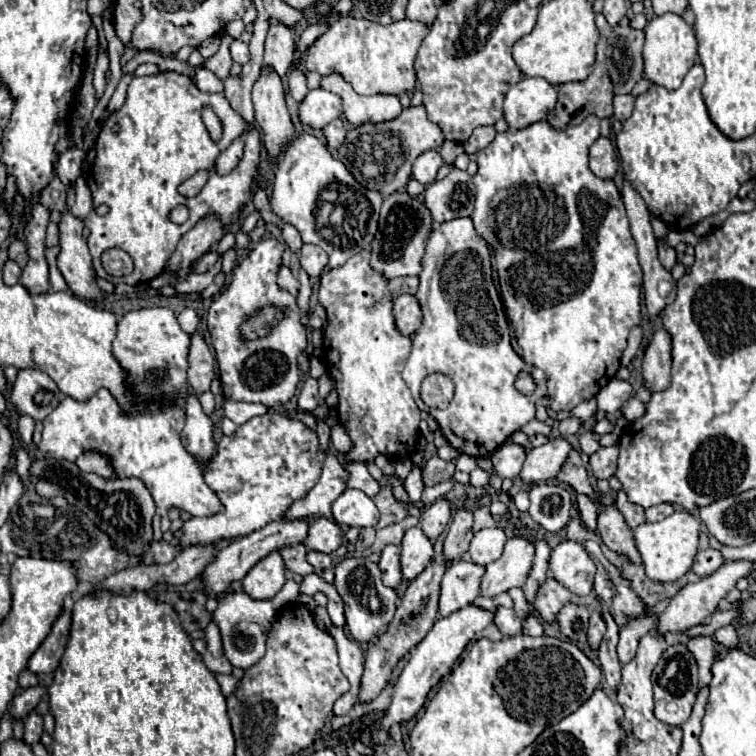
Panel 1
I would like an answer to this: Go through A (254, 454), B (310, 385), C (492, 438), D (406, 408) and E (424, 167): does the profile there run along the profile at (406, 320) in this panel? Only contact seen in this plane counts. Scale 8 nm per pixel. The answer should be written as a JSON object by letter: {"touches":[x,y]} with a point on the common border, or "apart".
{"A":"apart","B":"apart","C":{"touches":[420,314]},"D":{"touches":[394,321]},"E":"apart"}

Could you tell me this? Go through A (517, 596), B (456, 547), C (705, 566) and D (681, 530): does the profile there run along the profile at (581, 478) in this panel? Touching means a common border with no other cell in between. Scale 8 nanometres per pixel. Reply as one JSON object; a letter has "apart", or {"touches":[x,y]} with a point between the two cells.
{"A":"apart","B":"apart","C":"apart","D":"apart"}

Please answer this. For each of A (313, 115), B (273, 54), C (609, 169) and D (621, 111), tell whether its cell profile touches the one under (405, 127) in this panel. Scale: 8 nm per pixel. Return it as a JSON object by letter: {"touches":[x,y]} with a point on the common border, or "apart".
{"A":"apart","B":"apart","C":"apart","D":"apart"}

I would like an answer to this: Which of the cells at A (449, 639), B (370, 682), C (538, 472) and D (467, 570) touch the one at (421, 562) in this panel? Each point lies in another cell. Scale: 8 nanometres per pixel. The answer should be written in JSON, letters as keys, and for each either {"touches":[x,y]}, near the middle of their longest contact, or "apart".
{"A":"apart","B":{"touches":[420,572]},"C":"apart","D":"apart"}

